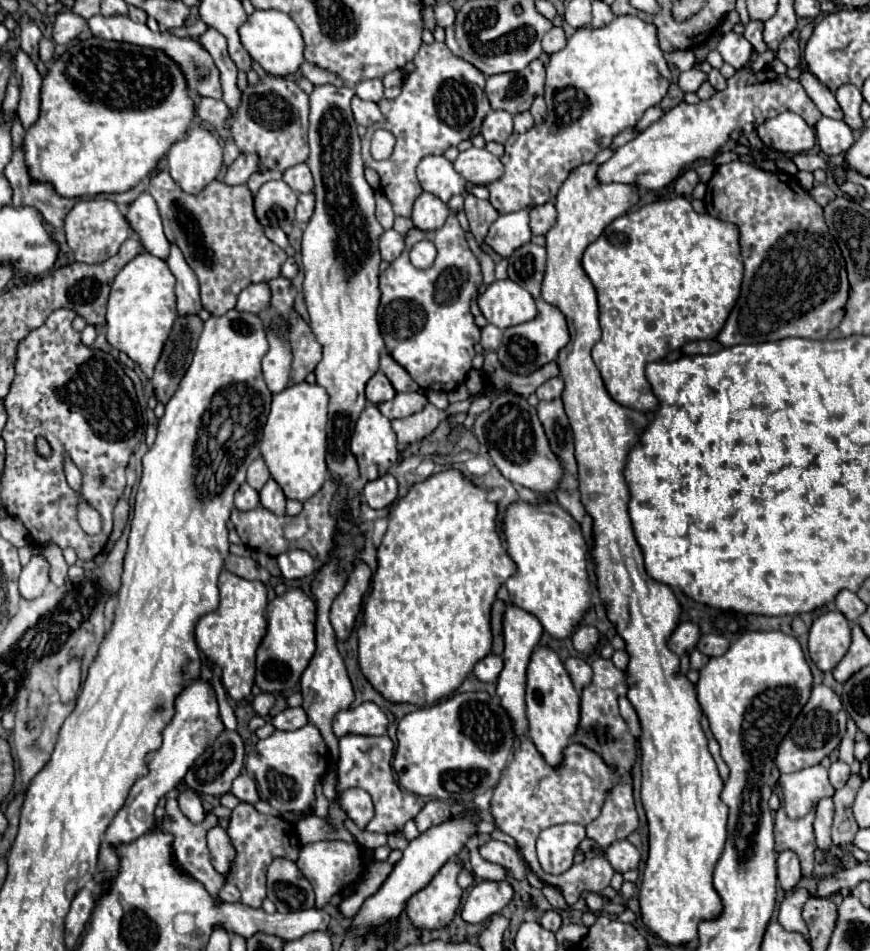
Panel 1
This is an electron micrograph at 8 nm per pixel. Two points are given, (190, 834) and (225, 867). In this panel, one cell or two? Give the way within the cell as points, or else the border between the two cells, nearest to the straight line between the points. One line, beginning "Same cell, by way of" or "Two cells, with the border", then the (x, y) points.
Two cells, with the border (222, 824), (213, 827), (207, 833), (207, 845), (215, 871), (227, 877)

